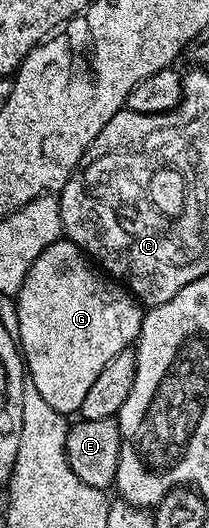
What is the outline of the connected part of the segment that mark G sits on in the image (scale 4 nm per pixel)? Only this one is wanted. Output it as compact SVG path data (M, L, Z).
M65 239L53 241L51 245L44 247L44 251L40 251L36 263L32 263L32 267L20 287L20 291L16 294L16 300L18 302L18 331L16 340L24 358L24 369L28 374L29 384L36 391L40 391L40 399L44 399L44 403L48 403L48 407L52 407L56 411L67 415L77 414L81 410L84 399L88 396L88 390L91 389L92 383L96 383L100 371L104 371L104 367L108 367L108 363L112 363L112 359L116 359L116 355L120 355L120 351L131 348L137 342L139 331L142 330L144 309L132 296L130 290L123 287L118 281L99 272L92 264L90 258L82 252L82 249L76 243Z

